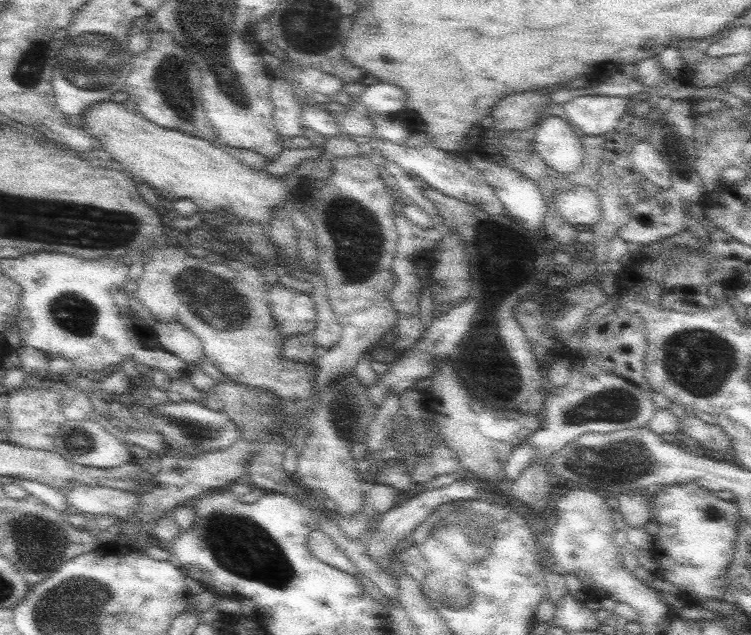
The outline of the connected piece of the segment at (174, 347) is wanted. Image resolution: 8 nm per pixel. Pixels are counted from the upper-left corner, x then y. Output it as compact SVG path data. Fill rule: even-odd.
M154 322L151 326L157 333L159 342L168 352L179 356L186 366L199 366L200 360L205 358L203 342L199 336L186 329L180 323Z

